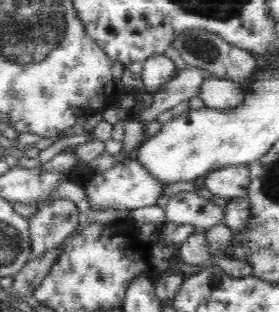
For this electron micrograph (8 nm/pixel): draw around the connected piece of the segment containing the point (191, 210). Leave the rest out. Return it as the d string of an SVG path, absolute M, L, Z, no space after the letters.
M181 191L177 195L164 199L162 202L166 221L176 224L191 224L197 231L209 229L217 224L223 224L224 207L217 205L213 198L205 199L203 195L191 191Z

